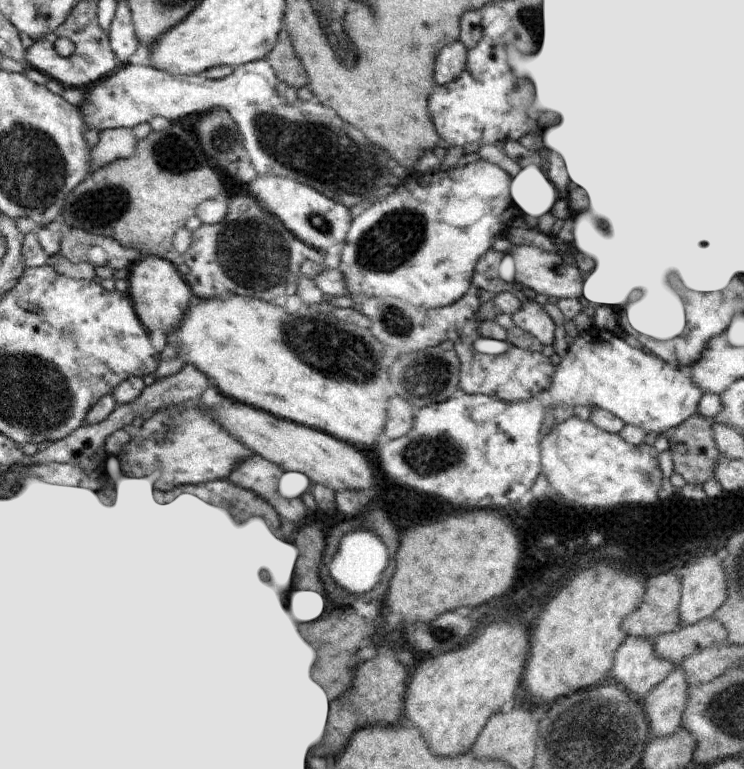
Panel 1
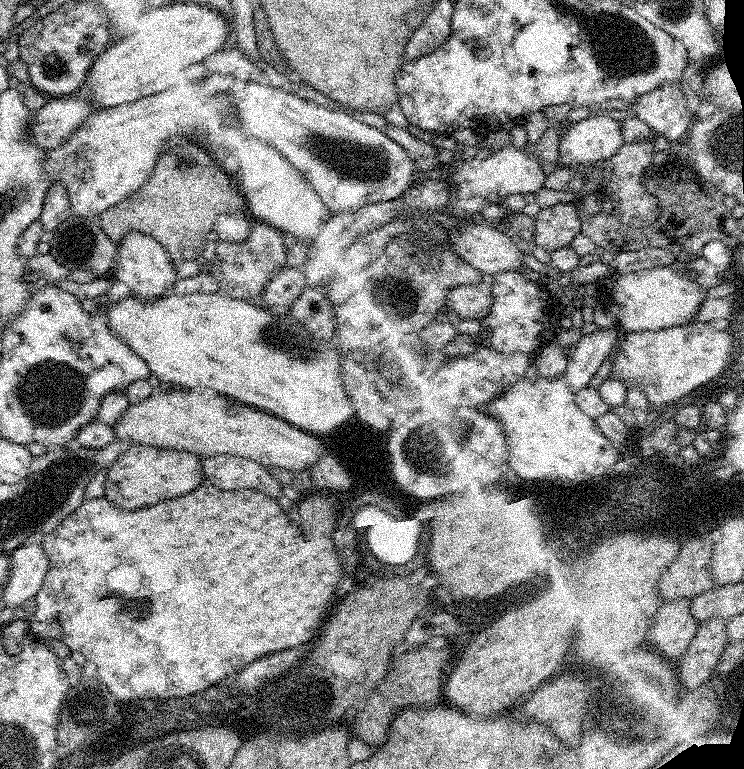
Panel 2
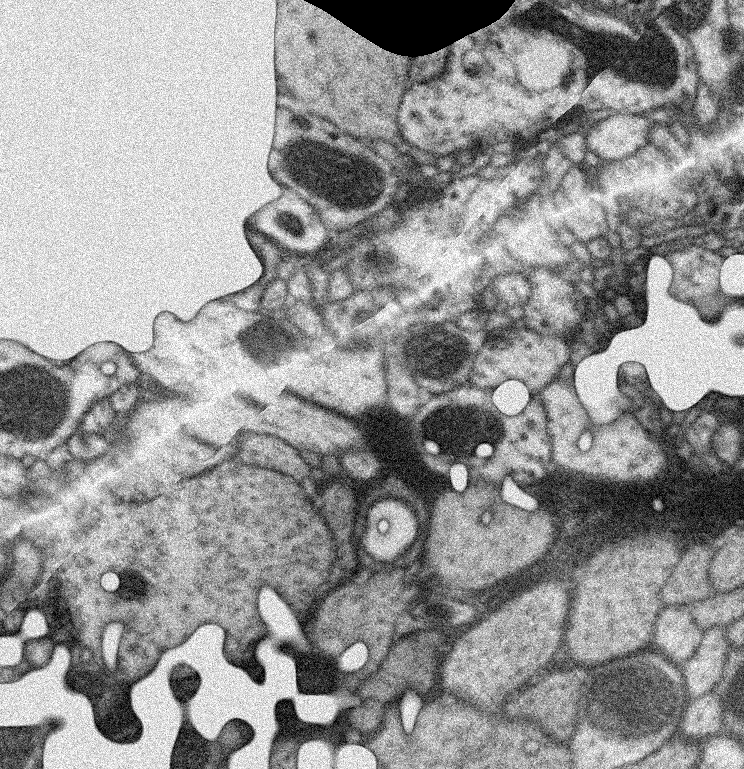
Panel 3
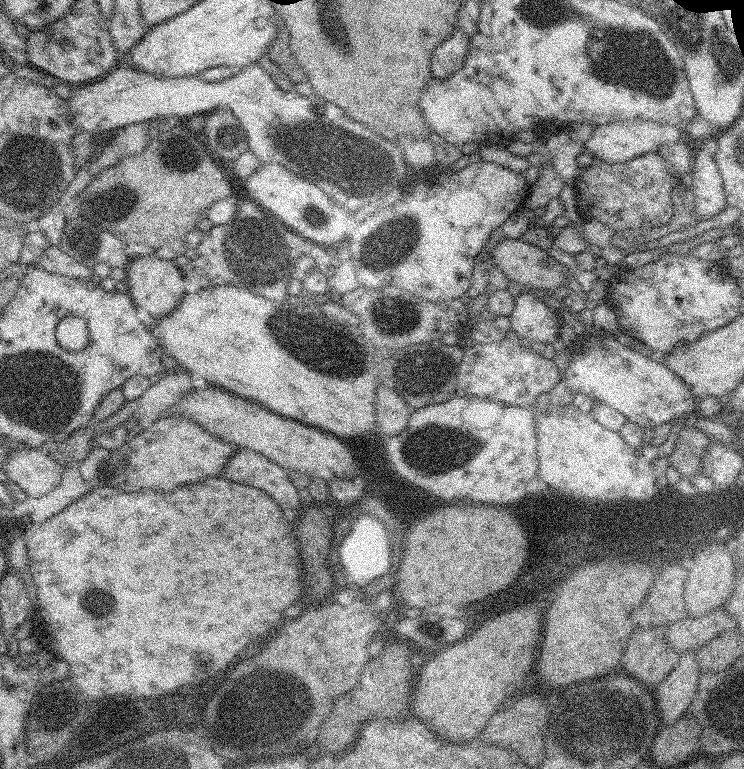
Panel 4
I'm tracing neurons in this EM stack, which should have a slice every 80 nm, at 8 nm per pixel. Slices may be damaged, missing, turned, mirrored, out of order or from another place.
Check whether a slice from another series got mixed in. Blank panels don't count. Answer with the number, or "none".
none

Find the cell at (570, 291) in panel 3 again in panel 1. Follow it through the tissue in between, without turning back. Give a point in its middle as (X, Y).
(530, 317)

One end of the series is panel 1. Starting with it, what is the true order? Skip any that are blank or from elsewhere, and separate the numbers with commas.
1, 4, 3, 2

